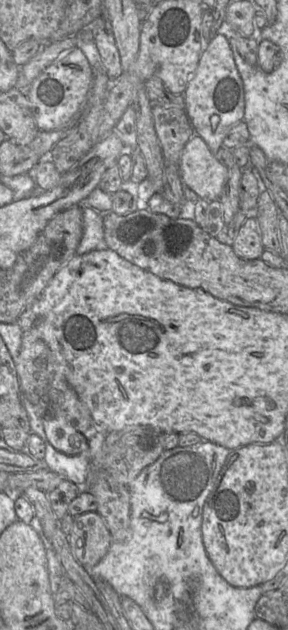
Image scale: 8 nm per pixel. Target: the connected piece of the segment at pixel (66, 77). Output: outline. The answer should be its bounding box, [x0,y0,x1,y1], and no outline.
[27,47,92,131]

